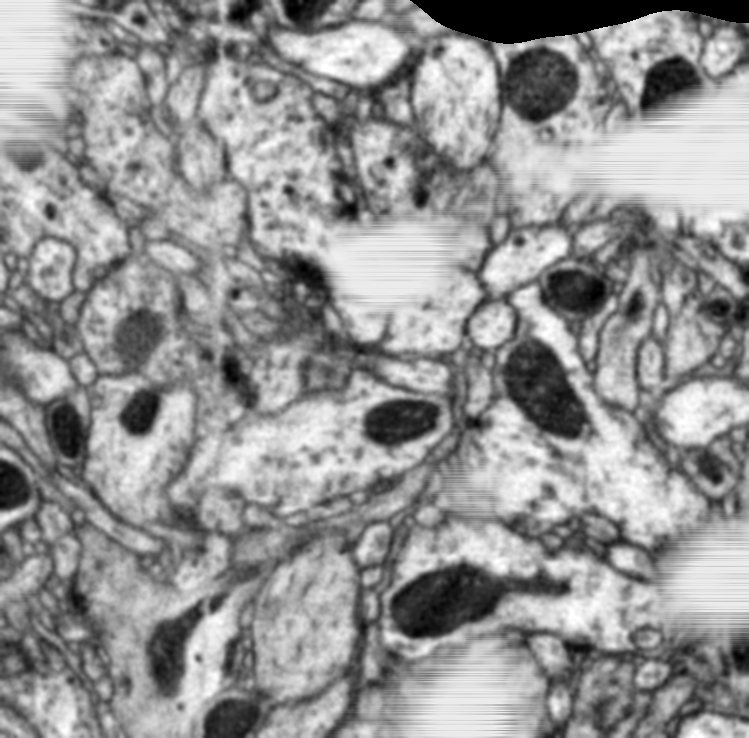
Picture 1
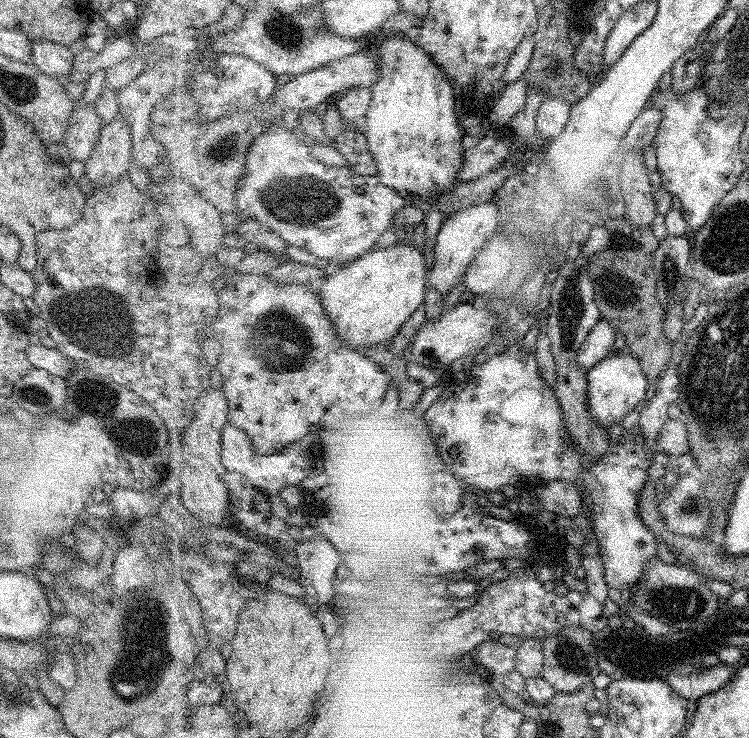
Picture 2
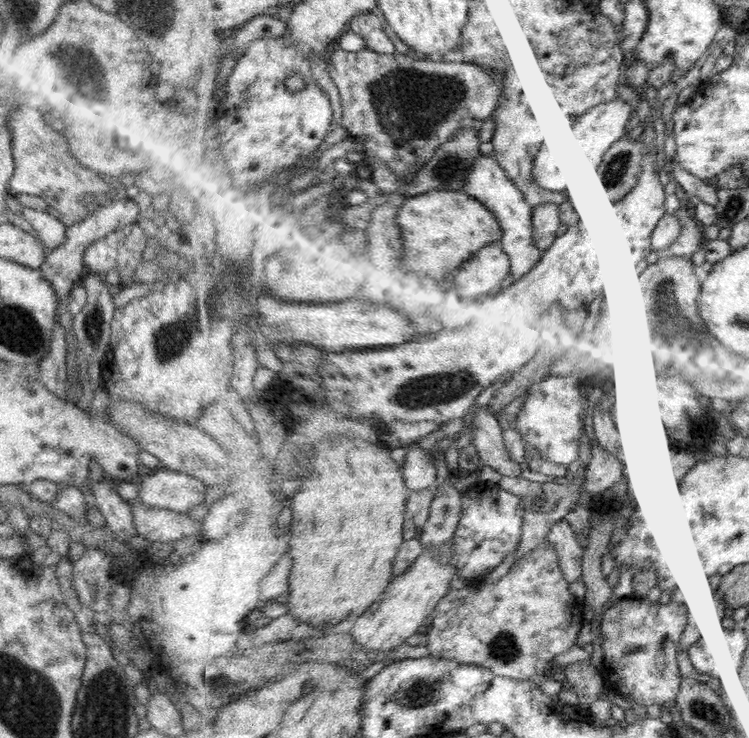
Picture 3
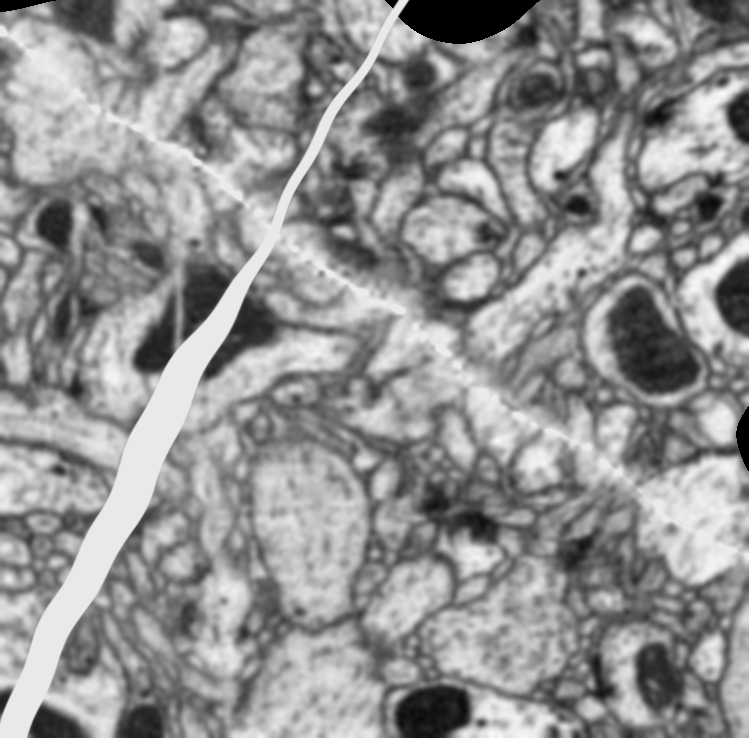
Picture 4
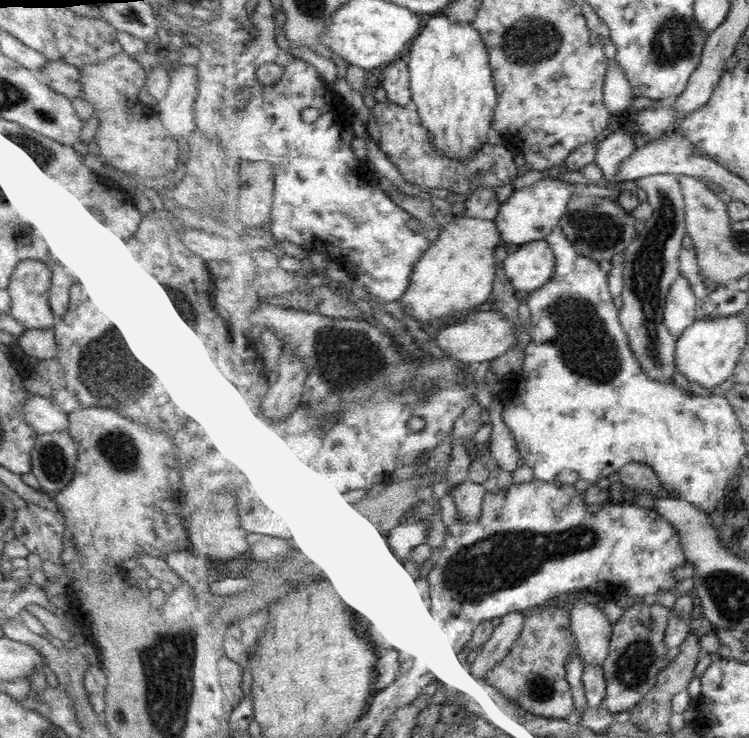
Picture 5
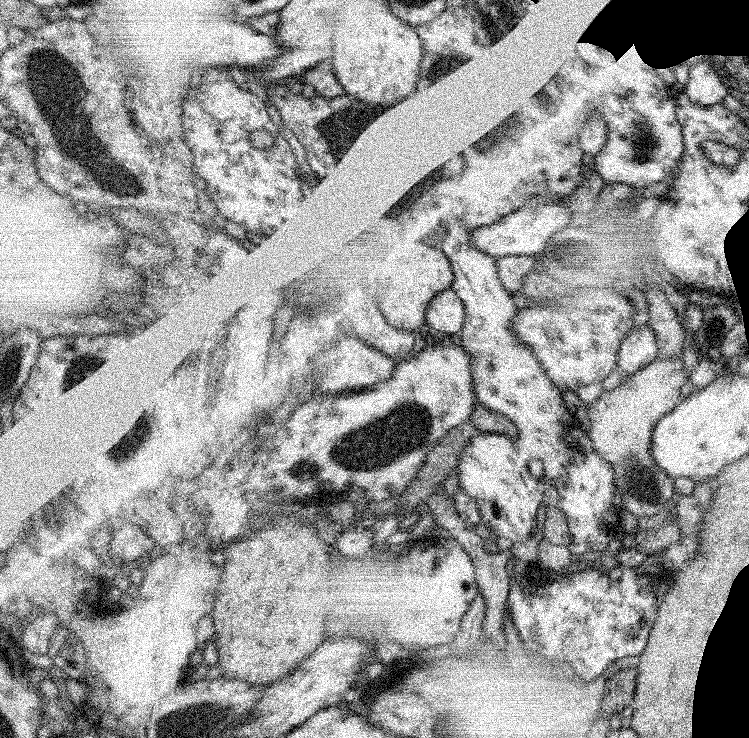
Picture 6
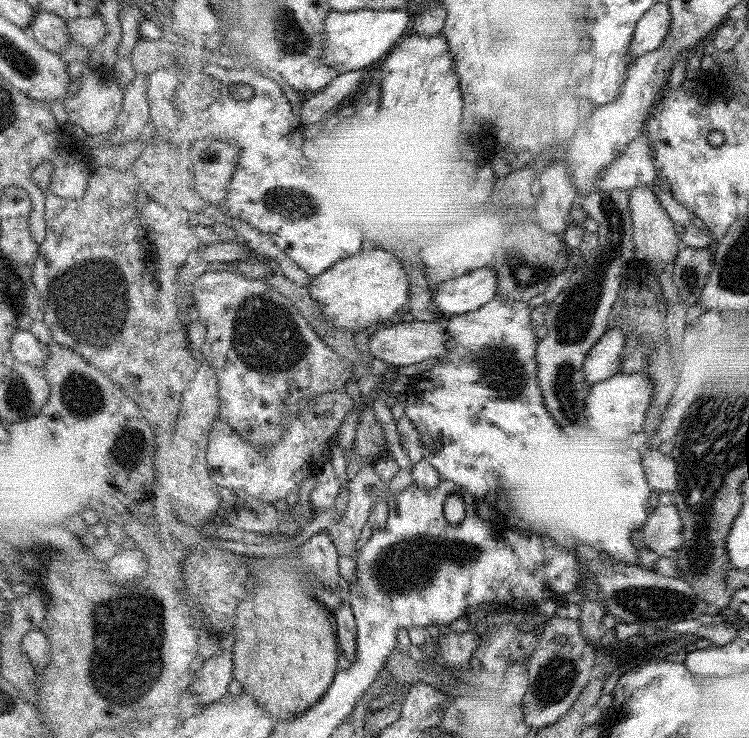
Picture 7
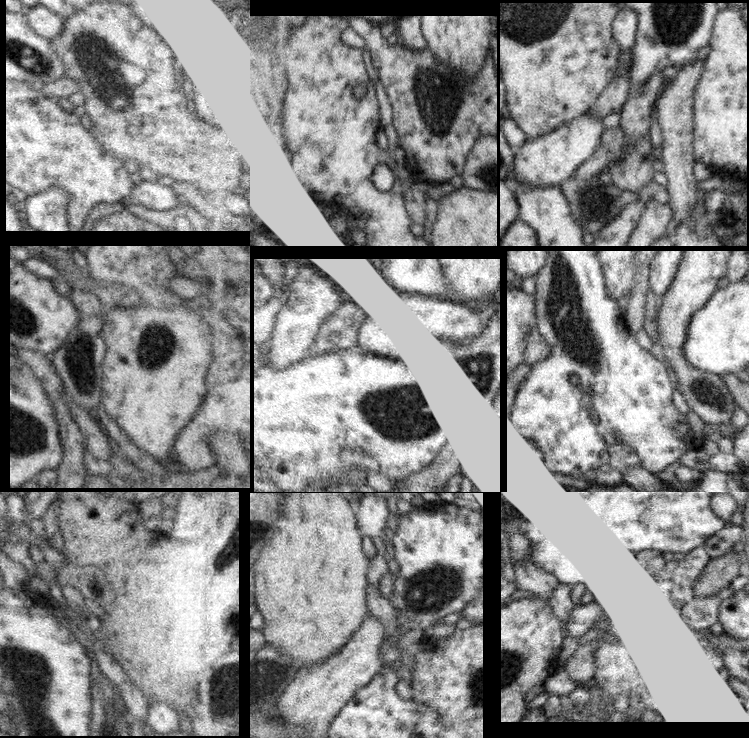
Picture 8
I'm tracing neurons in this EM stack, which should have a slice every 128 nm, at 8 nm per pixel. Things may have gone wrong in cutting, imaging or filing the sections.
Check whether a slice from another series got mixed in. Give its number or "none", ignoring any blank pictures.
none

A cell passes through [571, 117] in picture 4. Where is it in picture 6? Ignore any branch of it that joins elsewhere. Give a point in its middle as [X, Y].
[521, 234]

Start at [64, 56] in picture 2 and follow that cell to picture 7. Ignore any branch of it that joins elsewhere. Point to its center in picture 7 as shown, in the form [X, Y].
[51, 33]

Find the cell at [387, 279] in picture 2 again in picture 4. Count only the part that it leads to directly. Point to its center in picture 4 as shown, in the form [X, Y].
[452, 227]

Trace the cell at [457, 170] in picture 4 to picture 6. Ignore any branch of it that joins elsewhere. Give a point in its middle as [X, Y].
[575, 478]

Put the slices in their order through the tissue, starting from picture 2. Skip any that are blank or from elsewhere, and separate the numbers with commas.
2, 7, 5, 1, 8, 6, 3, 4

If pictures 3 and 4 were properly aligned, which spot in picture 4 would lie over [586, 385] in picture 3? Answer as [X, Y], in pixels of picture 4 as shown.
[567, 394]

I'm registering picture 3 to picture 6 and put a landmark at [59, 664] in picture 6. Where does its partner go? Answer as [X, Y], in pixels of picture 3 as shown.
[100, 618]

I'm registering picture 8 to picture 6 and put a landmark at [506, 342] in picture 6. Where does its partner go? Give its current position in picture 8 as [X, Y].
[576, 270]

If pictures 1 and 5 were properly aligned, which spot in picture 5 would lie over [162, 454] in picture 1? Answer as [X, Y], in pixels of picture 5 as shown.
[147, 473]

